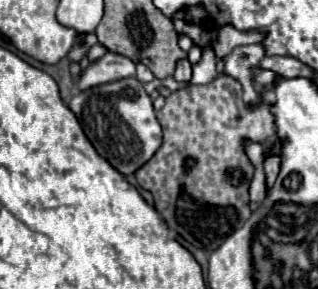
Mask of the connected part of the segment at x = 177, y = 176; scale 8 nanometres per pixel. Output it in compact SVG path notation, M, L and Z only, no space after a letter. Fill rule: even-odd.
M220 75L208 85L188 83L178 91L170 93L166 97L166 105L156 113L156 117L164 133L162 145L156 151L156 155L152 155L152 159L144 163L140 171L136 171L136 179L144 189L152 193L154 207L170 229L174 229L194 247L212 253L216 251L216 247L220 247L220 243L224 243L228 235L232 235L232 231L240 229L248 221L250 215L248 185L254 167L242 149L242 141L252 139L264 143L268 137L276 135L276 123L272 123L272 111L268 111L268 107L264 105L246 107L242 103L242 85L228 75Z

